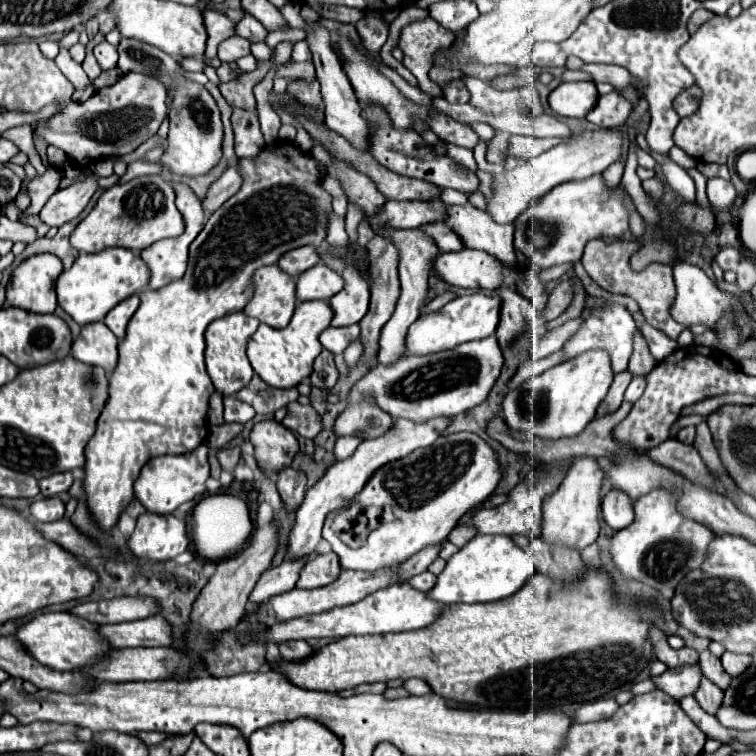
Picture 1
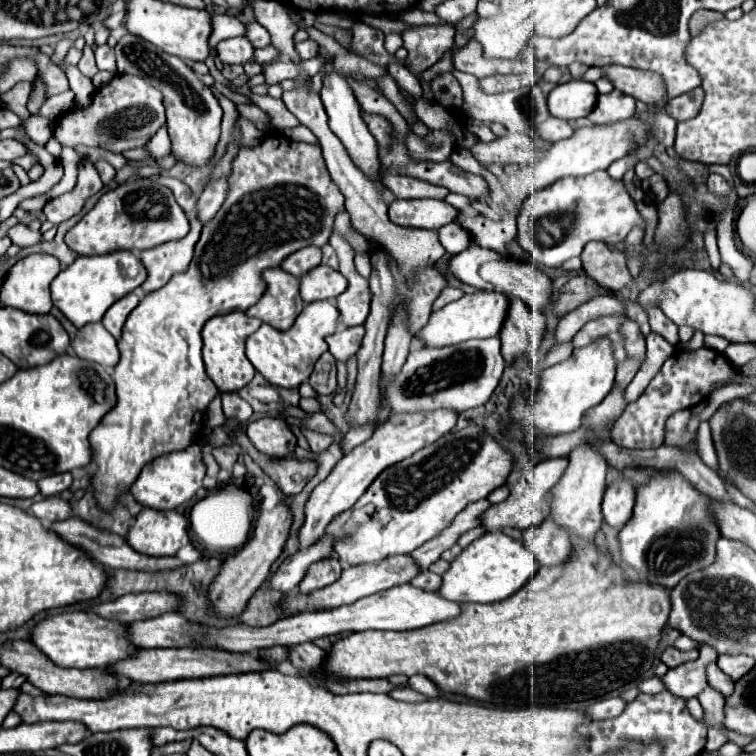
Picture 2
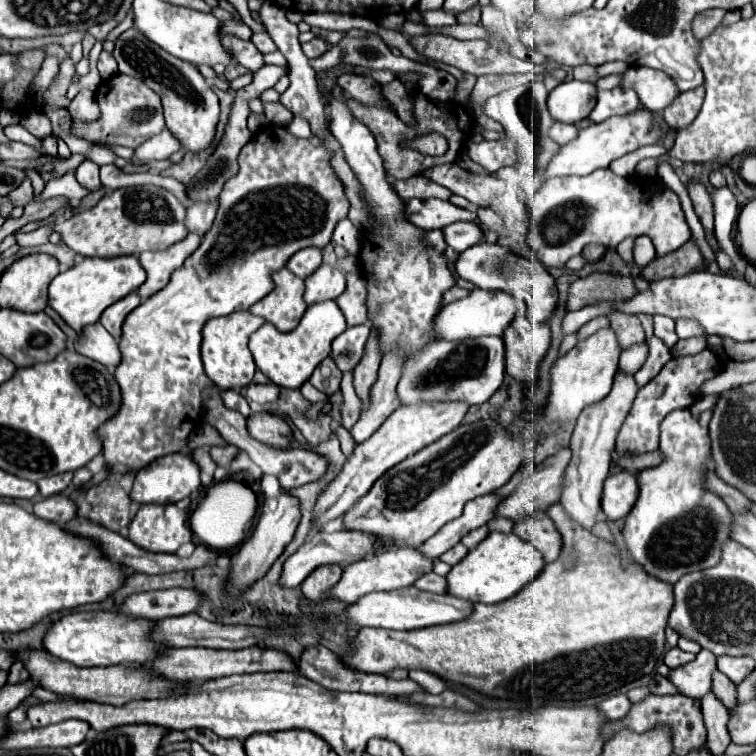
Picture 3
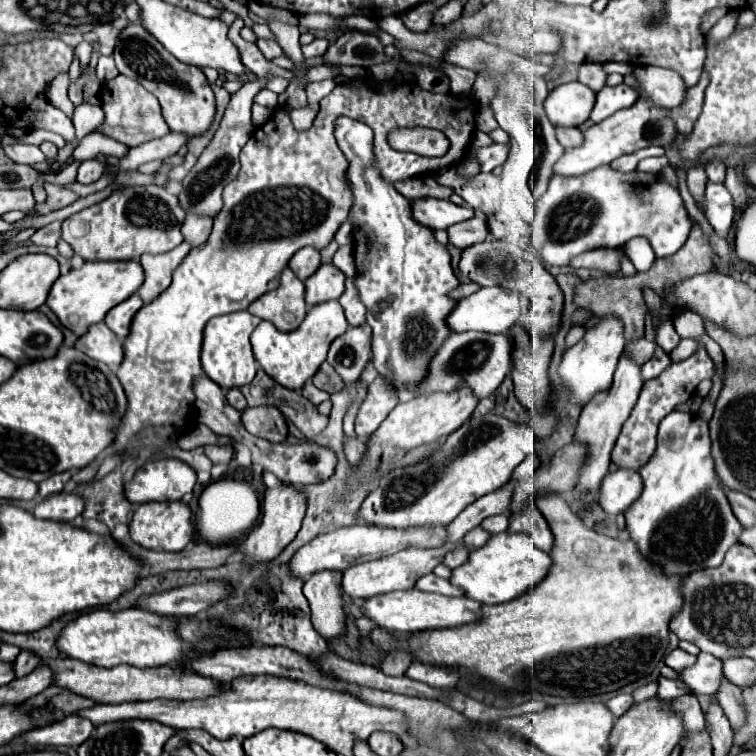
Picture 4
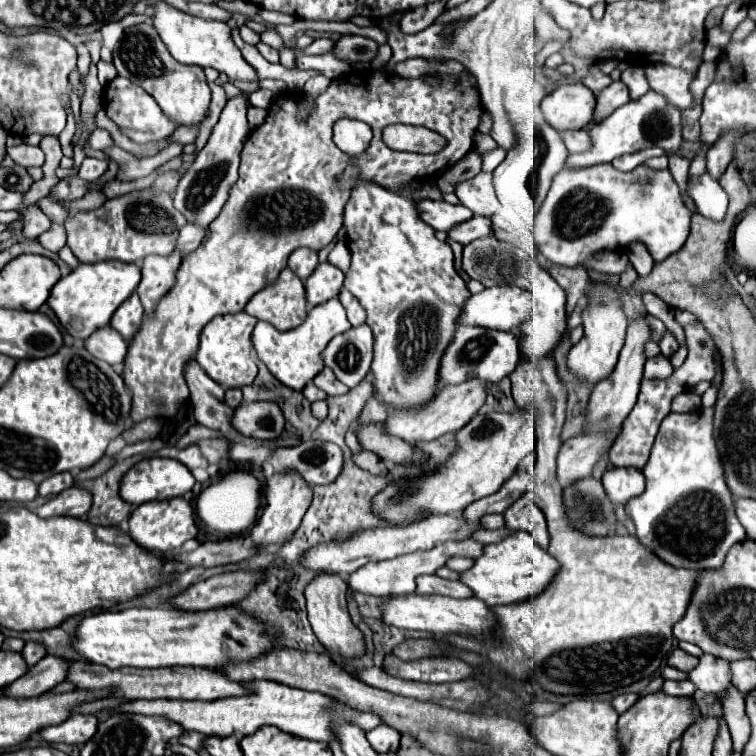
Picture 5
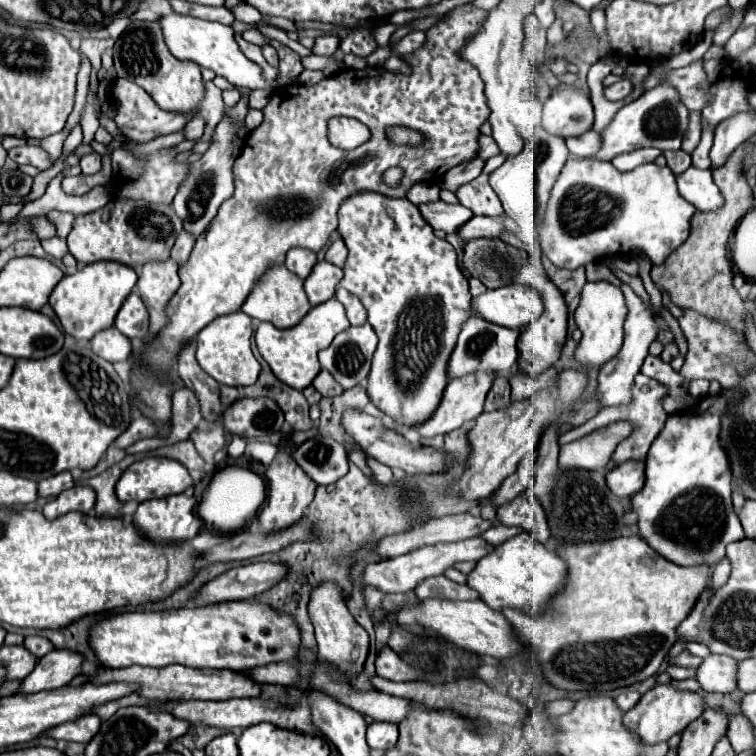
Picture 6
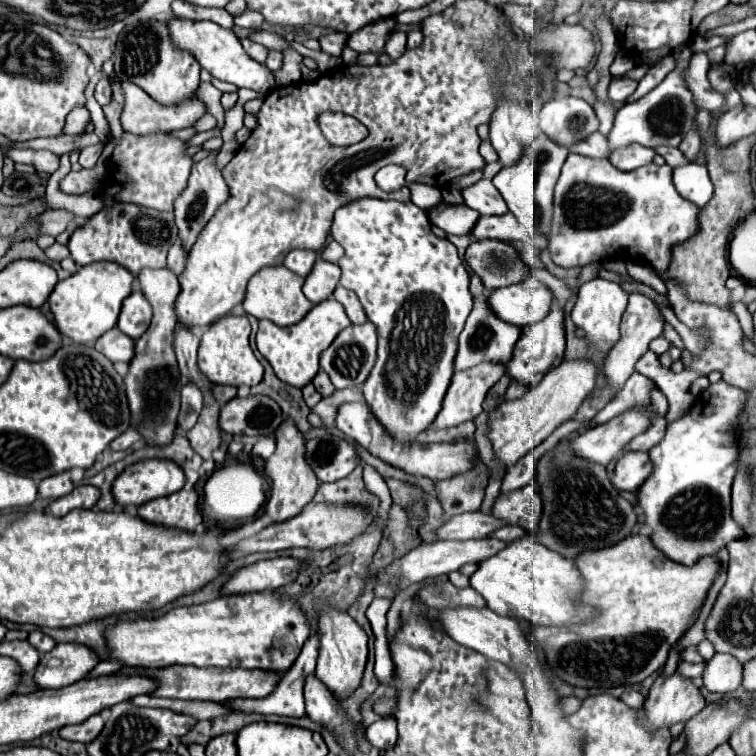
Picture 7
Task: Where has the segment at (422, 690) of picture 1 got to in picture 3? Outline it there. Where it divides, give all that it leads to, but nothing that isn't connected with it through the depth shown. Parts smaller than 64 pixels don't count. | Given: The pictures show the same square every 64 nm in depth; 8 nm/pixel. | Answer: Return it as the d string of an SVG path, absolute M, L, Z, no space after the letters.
M412 670L410 672L410 680L414 680L424 692L428 694L442 694L446 688L448 688L448 682L440 680L438 676L434 674L428 674L428 672L422 672L422 670Z

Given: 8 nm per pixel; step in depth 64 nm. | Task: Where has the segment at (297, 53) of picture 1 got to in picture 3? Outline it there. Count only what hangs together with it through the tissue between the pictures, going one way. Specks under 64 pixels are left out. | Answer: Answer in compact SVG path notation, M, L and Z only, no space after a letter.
M314 38L314 40L306 42L306 44L302 44L302 52L304 52L308 58L316 58L316 56L320 56L324 50L328 50L328 48L326 48L326 42L320 40L320 38Z

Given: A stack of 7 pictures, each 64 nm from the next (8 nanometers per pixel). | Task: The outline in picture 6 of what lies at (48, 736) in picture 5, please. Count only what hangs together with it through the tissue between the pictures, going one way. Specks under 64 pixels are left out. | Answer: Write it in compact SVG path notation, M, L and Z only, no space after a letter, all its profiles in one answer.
M84 714L72 722L54 726L46 732L46 736L54 738L54 740L66 740L66 742L80 742L86 744L88 740L92 740L92 736L98 732L100 724L98 724L98 716L94 714Z

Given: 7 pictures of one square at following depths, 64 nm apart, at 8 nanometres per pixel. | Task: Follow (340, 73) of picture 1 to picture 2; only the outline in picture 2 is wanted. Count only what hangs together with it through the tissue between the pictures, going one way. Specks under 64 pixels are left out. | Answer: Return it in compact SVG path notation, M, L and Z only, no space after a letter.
M328 62L324 68L320 68L320 74L324 76L324 78L322 78L322 92L320 92L320 96L322 96L322 104L324 104L324 108L326 108L326 114L328 114L330 130L340 138L340 142L342 142L344 148L348 150L352 162L354 162L362 172L366 172L366 174L382 188L380 180L378 180L378 176L376 176L376 172L380 170L378 144L376 144L374 136L368 132L368 126L364 124L362 108L360 108L360 104L358 104L352 88L350 88L346 76L340 74L340 72L336 72L336 68L334 68L332 62Z

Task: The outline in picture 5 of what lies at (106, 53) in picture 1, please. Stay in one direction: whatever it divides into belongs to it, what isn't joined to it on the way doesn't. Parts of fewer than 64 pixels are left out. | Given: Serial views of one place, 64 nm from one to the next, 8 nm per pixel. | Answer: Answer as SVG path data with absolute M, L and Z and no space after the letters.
M100 60L100 62L98 62L98 80L100 80L100 84L106 86L106 84L108 84L110 80L114 80L114 78L116 78L116 68L114 68L114 64Z

